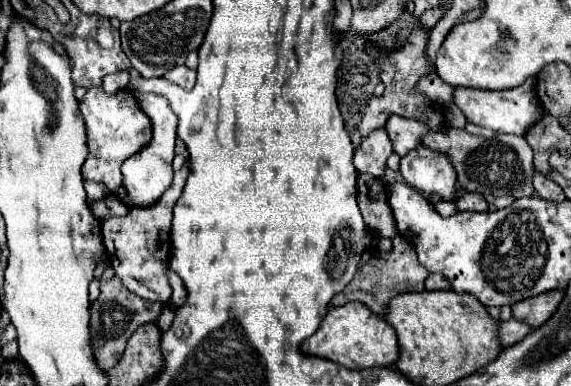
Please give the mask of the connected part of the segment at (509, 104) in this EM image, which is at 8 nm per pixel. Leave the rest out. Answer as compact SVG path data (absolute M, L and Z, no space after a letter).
M534 79L524 81L518 87L504 89L504 91L488 91L488 89L470 89L470 87L454 87L452 93L454 103L462 109L470 123L488 127L496 133L512 133L512 135L526 135L530 125L544 117L538 99L534 97Z

